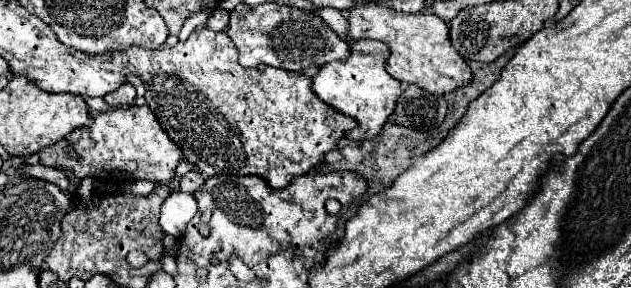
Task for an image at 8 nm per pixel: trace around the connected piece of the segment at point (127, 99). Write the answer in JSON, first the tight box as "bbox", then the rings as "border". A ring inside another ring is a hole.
{"bbox":[104,83,136,107],"border":[[[126,83],[126,85],[122,85],[120,89],[116,89],[116,91],[108,93],[108,95],[104,97],[104,101],[106,101],[110,107],[118,107],[118,105],[132,103],[132,101],[134,101],[134,97],[136,97],[136,89],[134,89],[134,85]]]}

